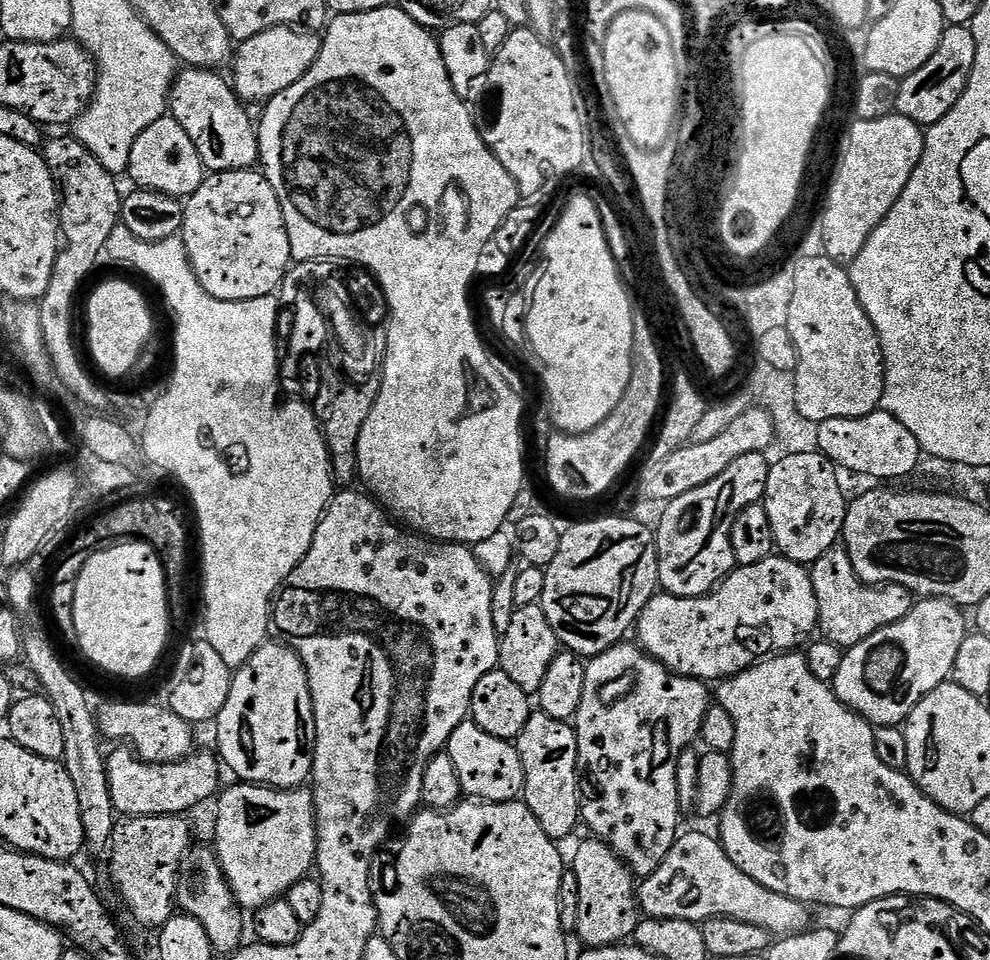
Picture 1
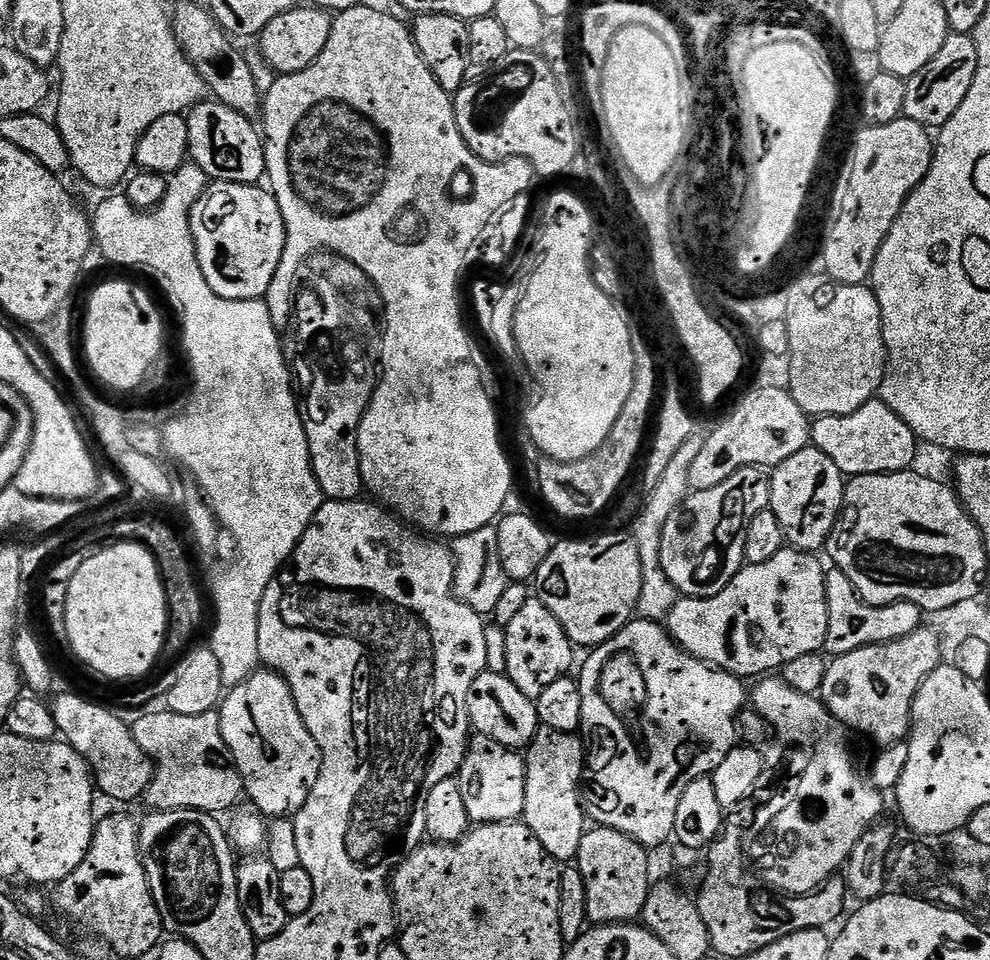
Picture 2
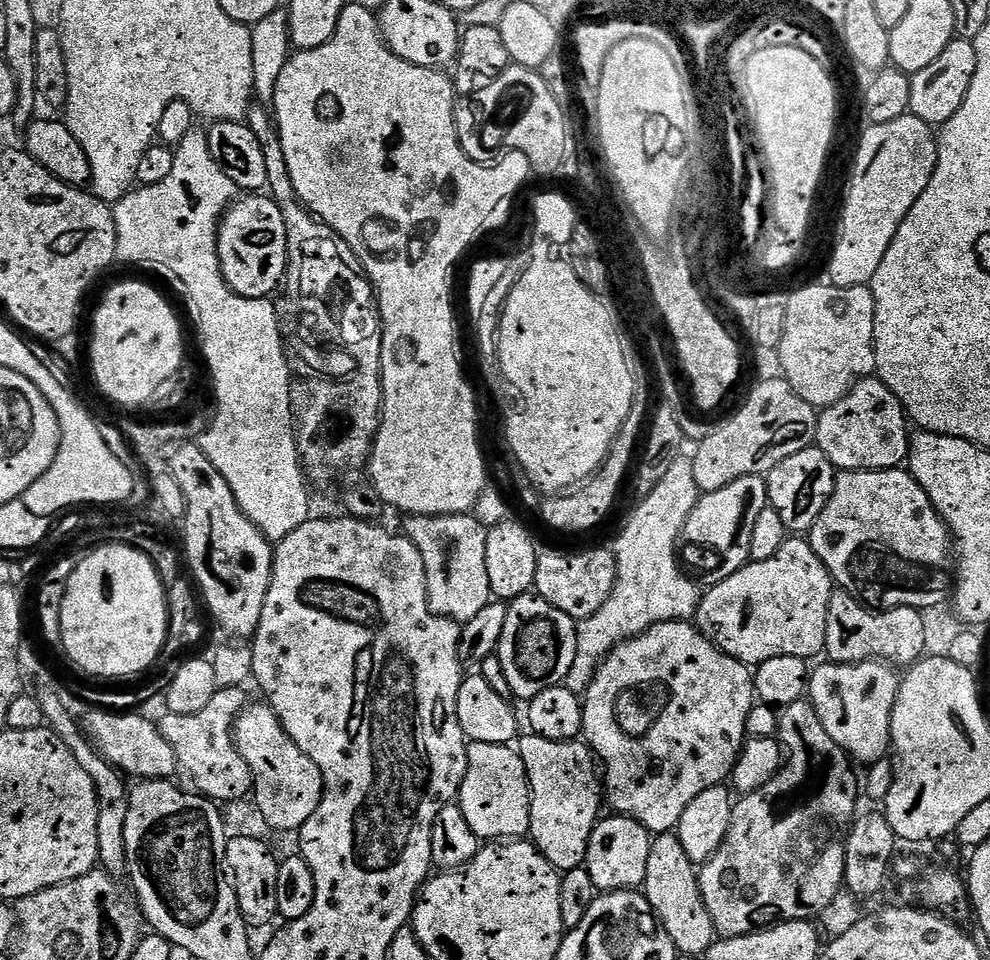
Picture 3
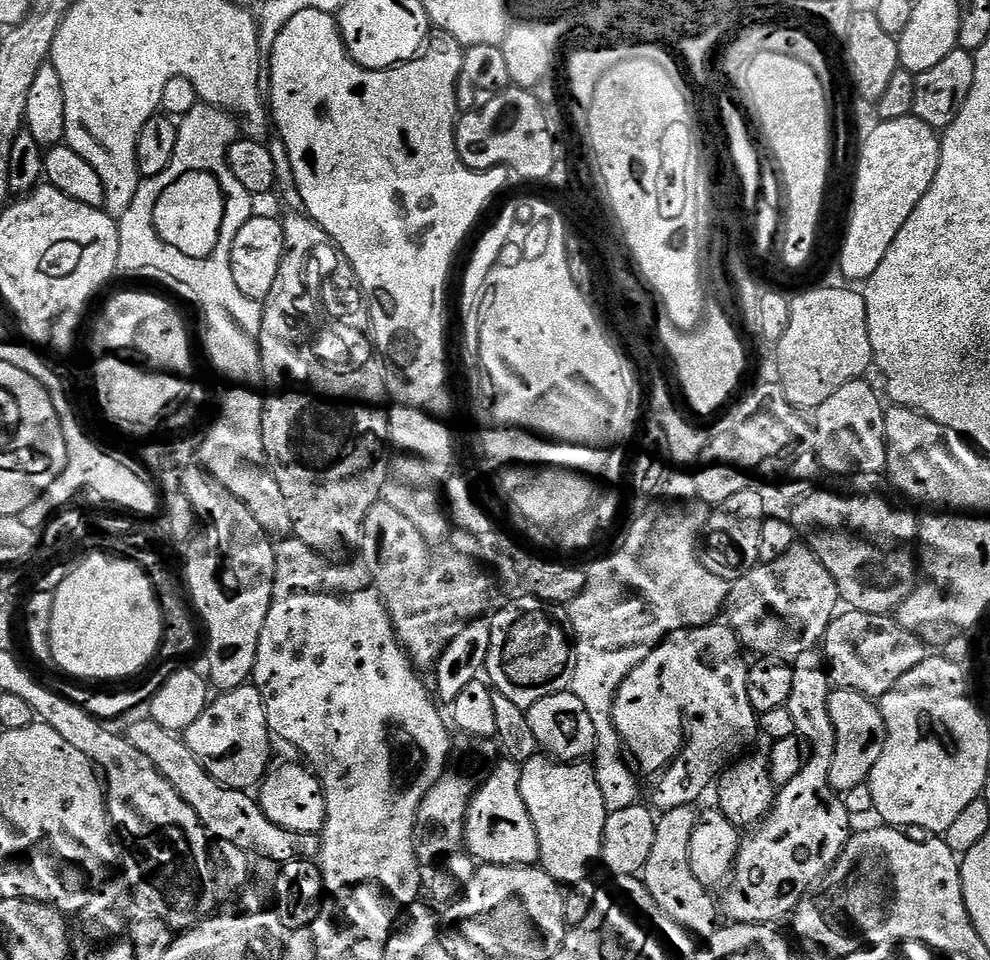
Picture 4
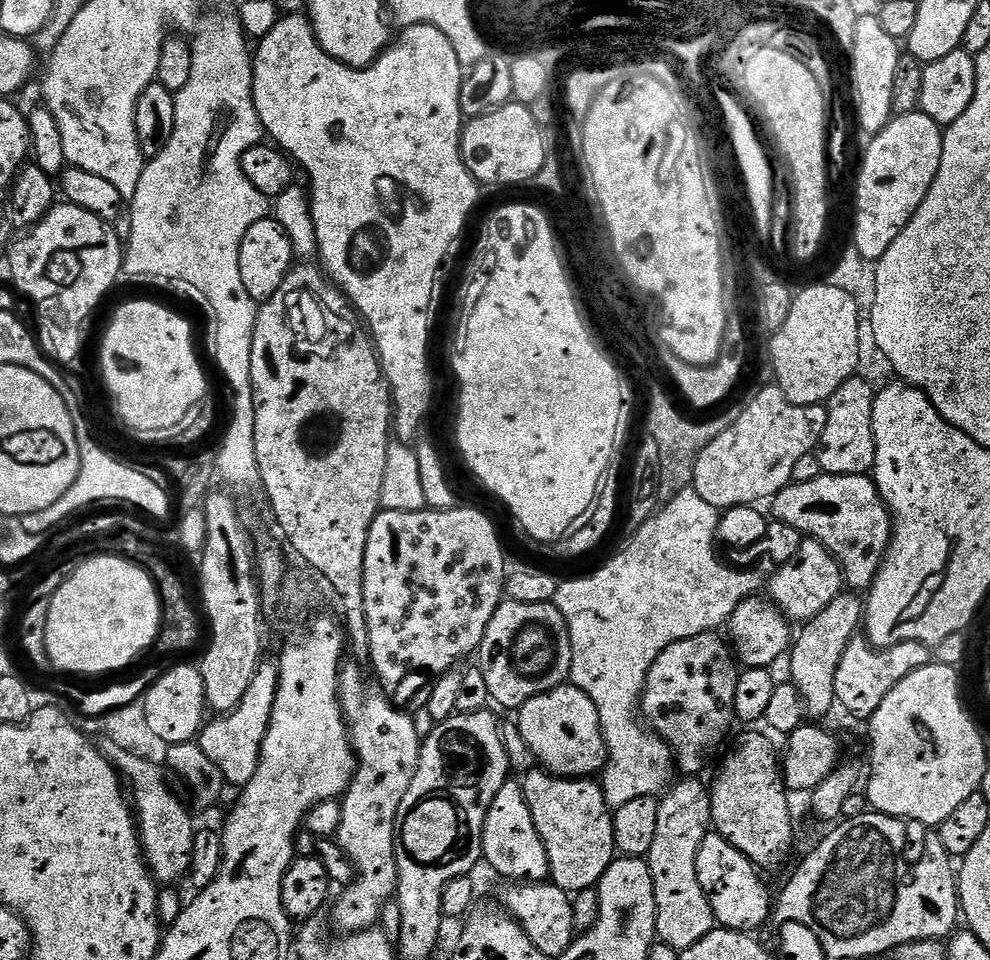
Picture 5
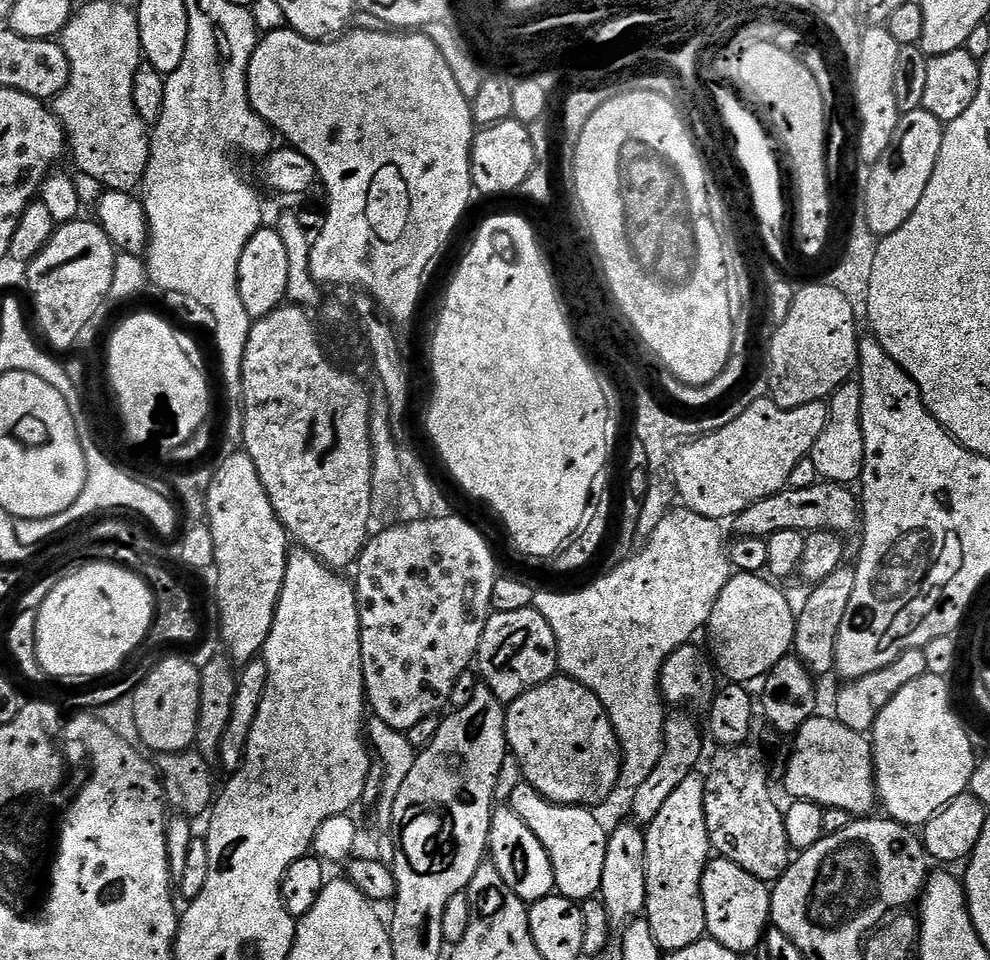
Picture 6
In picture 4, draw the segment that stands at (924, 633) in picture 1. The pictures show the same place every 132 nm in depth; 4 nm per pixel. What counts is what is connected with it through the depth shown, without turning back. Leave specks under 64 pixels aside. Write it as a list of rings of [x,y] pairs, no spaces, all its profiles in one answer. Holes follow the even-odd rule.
[[[849,688],[833,690],[828,699],[828,709],[836,735],[834,762],[830,762],[830,786],[843,794],[854,790],[854,786],[868,783],[868,776],[874,770],[886,742],[886,726],[877,701]]]

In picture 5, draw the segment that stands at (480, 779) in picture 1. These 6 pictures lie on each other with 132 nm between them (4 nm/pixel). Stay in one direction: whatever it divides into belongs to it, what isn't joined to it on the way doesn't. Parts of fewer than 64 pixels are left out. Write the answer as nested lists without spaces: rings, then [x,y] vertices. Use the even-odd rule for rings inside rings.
[[[509,778],[502,790],[494,794],[494,802],[490,802],[484,819],[483,859],[508,882],[544,882],[549,879],[546,846],[542,846],[542,838],[534,826],[524,789],[515,781]]]

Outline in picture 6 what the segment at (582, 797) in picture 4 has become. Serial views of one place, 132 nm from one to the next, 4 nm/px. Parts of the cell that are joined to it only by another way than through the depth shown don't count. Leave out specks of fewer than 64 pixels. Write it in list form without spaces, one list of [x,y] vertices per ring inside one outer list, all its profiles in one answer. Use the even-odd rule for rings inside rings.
[[[527,782],[514,787],[510,807],[526,826],[530,826],[530,830],[534,830],[534,838],[546,846],[554,870],[555,891],[577,902],[593,899],[602,886],[602,869],[606,867],[606,846],[610,835],[609,829],[604,829],[599,818],[592,813],[595,811],[579,804],[550,802]]]

